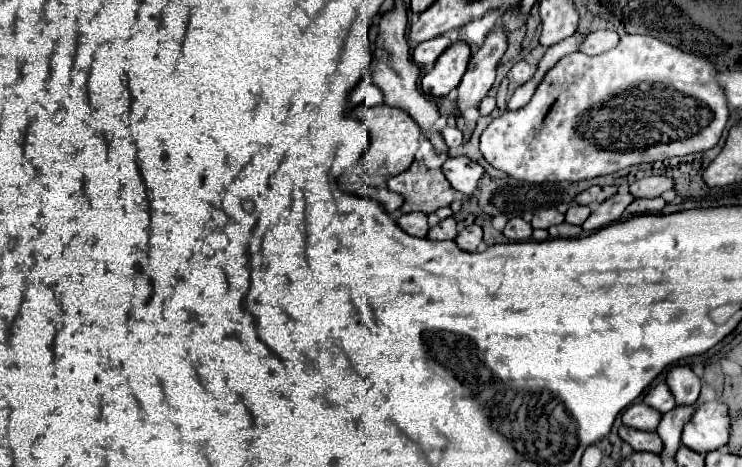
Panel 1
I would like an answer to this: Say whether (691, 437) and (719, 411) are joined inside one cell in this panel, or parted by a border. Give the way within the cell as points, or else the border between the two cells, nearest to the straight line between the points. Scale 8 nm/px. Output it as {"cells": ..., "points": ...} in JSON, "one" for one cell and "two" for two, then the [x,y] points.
{"cells":"one","points":[[704,442]]}

